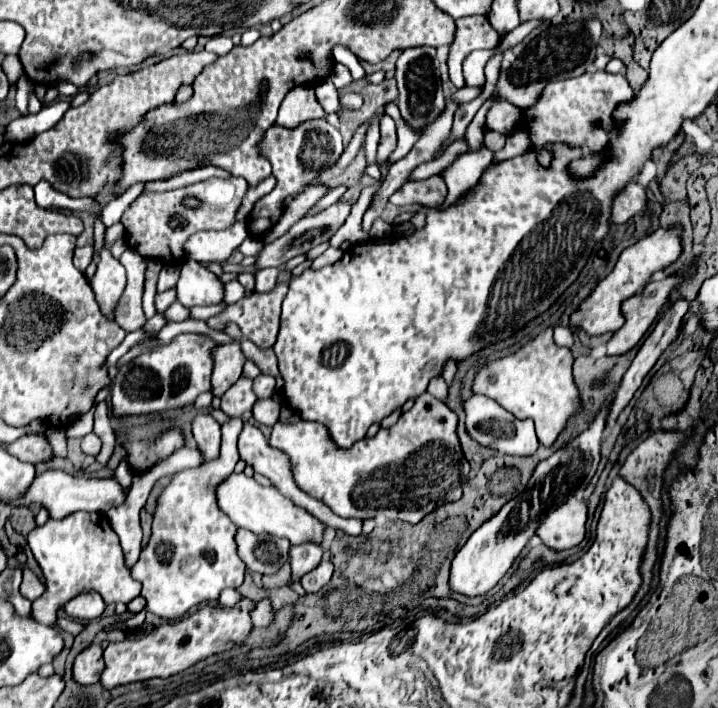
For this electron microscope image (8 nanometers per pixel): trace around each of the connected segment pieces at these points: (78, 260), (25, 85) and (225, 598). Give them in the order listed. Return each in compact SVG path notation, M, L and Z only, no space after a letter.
M83 246L83 248L75 248L75 256L73 256L73 262L75 266L85 272L85 268L89 266L91 262L91 256L93 256L93 246Z
M21 76L17 82L17 108L21 114L27 114L27 98L31 90L33 90L33 84L29 84L27 76Z
M226 588L221 592L221 604L227 606L227 608L237 604L237 602L241 602L241 598L243 598L243 594L239 594L237 590L232 588Z

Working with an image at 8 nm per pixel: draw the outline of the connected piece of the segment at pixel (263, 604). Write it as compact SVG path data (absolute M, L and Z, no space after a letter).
M261 600L261 602L253 608L251 620L253 620L253 626L257 626L257 628L265 628L265 626L271 624L271 620L273 620L273 610L271 610L269 600Z

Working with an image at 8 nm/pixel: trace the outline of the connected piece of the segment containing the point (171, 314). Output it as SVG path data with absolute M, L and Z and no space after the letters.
M175 301L165 312L165 317L169 322L183 321L189 318L189 310L178 301Z

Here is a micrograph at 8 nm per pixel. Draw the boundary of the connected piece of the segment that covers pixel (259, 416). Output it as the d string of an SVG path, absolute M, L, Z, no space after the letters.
M267 398L267 400L257 400L255 406L253 406L253 418L259 422L259 424L265 424L265 426L273 426L277 420L279 420L279 404L277 400L273 398Z

